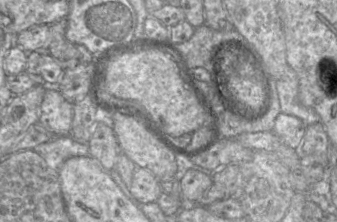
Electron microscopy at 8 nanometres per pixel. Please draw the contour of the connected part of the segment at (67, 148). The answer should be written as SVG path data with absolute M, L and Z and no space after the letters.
M57 136L49 142L37 145L33 151L55 170L71 157L89 156L88 145L79 143L71 136Z

